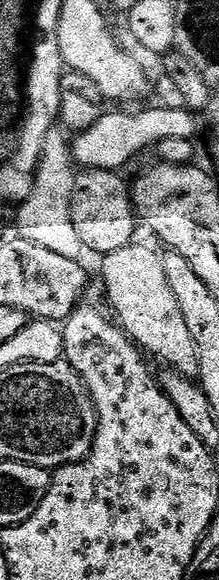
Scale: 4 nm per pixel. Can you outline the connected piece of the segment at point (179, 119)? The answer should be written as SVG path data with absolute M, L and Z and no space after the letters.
M154 106L144 112L104 111L103 116L84 132L78 133L73 140L73 155L76 165L86 170L109 170L119 172L134 156L142 154L146 148L154 149L163 140L181 138L194 141L199 132L199 119L196 113L187 108L165 108Z

